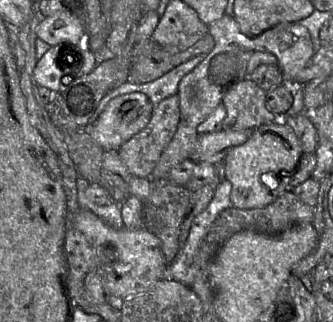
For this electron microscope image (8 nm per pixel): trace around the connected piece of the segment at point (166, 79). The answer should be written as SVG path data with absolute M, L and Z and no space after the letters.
M197 56L186 63L183 63L168 73L164 74L160 78L143 84L136 84L131 82L126 82L112 91L108 92L103 99L100 101L99 106L90 118L85 132L91 135L92 127L94 123L98 120L102 112L105 110L108 103L114 98L132 93L132 92L142 92L148 96L155 108L162 100L177 94L178 85L181 79L192 70L194 70L206 56Z

